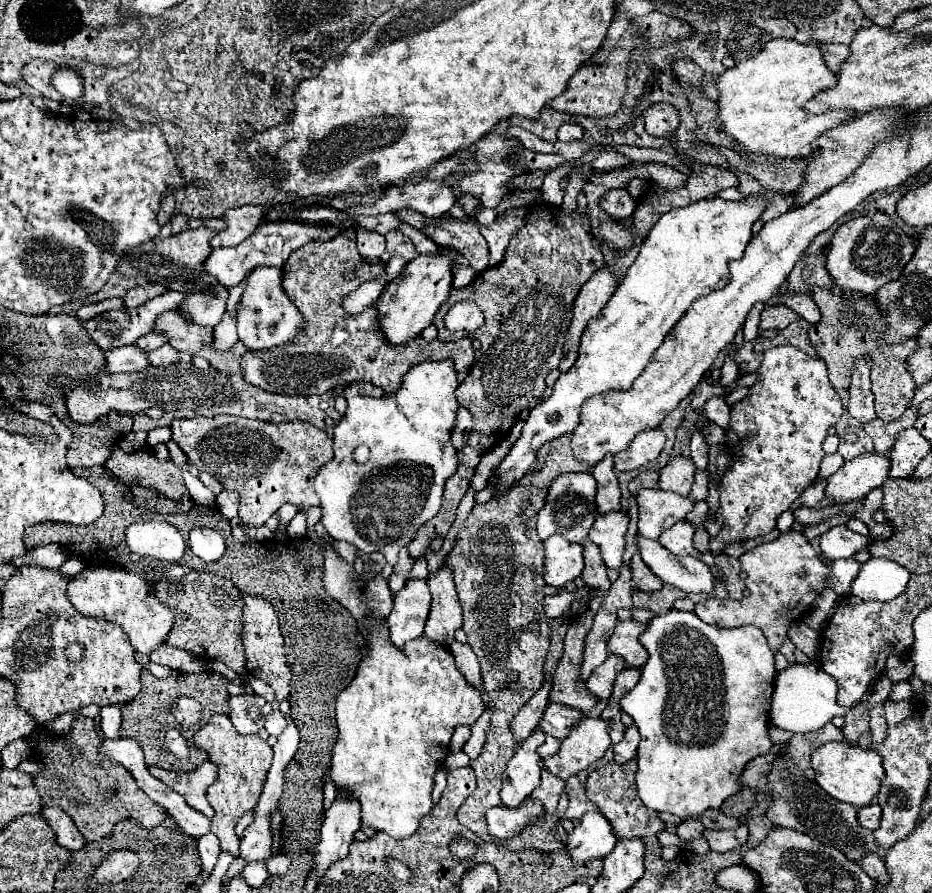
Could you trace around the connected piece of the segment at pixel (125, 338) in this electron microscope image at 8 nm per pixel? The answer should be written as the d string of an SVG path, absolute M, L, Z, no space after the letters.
M164 292L162 296L156 296L152 300L148 300L146 304L142 306L136 306L136 308L124 308L124 310L116 310L116 312L104 312L104 314L98 314L94 318L90 318L88 322L84 322L84 328L86 332L92 336L92 340L106 352L106 350L112 350L112 348L118 348L118 346L128 346L128 344L134 344L140 336L148 334L154 330L154 324L158 320L158 316L166 310L172 310L176 308L188 294L186 292Z

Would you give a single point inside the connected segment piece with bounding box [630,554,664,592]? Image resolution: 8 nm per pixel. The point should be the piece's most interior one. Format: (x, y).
(646, 580)

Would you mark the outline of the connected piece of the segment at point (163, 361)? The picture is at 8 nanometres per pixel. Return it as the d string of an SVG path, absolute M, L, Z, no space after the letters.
M164 344L162 348L148 352L148 358L150 358L152 366L170 366L170 364L174 364L178 360L176 354L178 354L176 348L172 348L170 344Z

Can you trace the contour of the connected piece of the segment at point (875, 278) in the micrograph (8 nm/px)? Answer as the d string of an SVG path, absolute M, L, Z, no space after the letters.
M876 212L872 218L854 218L836 230L826 252L826 268L838 288L862 292L864 296L874 296L878 288L900 278L912 254L912 238L888 214Z

